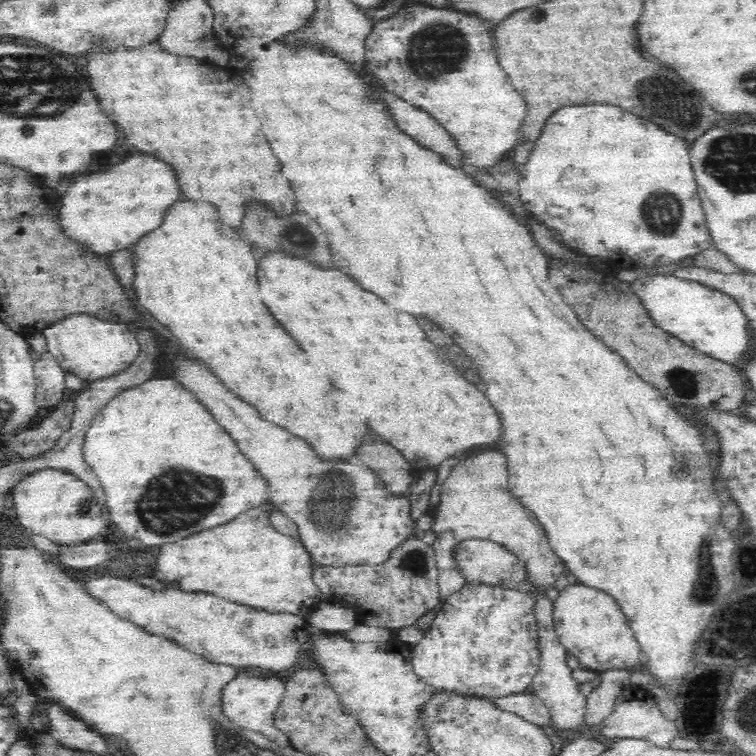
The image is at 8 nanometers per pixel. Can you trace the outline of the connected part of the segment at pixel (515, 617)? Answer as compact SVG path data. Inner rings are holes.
M469 582L464 585L443 602L429 630L424 632L424 638L408 648L414 672L434 690L452 690L491 700L529 691L541 661L534 608L536 598L542 592L541 588L536 591L520 591L499 584Z

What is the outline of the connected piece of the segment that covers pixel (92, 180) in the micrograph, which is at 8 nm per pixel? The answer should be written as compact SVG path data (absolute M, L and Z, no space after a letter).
M132 156L126 162L112 168L112 172L100 172L100 174L88 174L80 176L62 194L62 206L58 214L60 230L62 234L82 246L86 252L106 256L118 250L124 250L128 246L134 246L142 236L156 230L164 222L164 214L168 208L178 200L178 188L176 178L172 176L172 170L166 164L160 164L160 160L152 160L152 156Z

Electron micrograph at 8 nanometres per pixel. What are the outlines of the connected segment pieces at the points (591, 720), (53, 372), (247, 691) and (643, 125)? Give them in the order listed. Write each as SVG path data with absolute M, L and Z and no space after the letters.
M643 663L638 664L632 671L612 669L600 673L600 684L586 697L587 712L584 718L587 728L599 727L601 720L612 712L615 700L623 688L630 684L632 672L644 671Z
M51 352L40 355L40 360L34 361L34 374L36 377L35 402L39 407L48 408L64 401L64 373L65 370L54 358Z
M238 674L222 690L222 712L235 725L241 726L246 730L260 732L270 740L278 743L278 745L290 747L291 742L288 735L275 725L275 714L280 706L284 693L285 683L279 678L256 678L256 676Z
M592 104L592 106L570 106L570 108L562 108L556 110L548 120L546 126L542 128L540 138L536 140L536 146L530 152L528 162L520 168L520 186L518 186L518 198L522 202L524 208L528 208L528 212L536 218L544 218L544 226L554 226L554 232L560 236L560 240L570 246L570 248L578 248L578 254L586 254L586 256L600 256L606 260L612 260L616 266L620 268L634 268L638 271L640 268L658 268L664 264L674 264L680 262L688 256L700 254L703 250L713 246L712 237L704 222L704 211L700 200L698 200L698 192L696 192L696 182L694 182L694 172L690 168L690 144L684 138L678 138L666 130L662 130L658 124L644 120L636 114L624 112L618 106L610 106L610 104Z

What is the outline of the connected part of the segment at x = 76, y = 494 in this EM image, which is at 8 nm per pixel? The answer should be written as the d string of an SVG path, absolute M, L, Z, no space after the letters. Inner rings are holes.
M41 468L28 473L10 490L9 498L20 525L45 536L60 546L87 543L106 535L107 525L102 518L103 508L88 484L78 476L59 468Z

